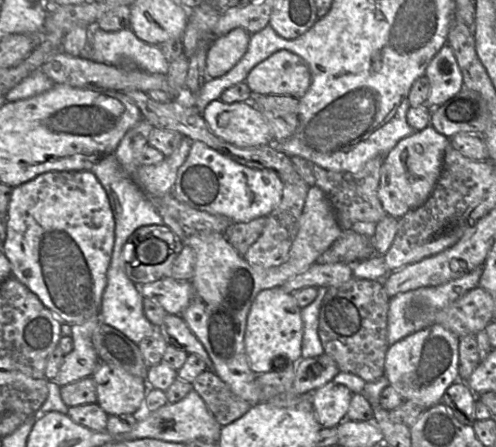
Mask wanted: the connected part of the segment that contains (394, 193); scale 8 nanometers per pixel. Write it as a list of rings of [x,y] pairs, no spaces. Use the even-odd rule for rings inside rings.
[[[431,125],[400,140],[383,157],[378,197],[386,214],[396,219],[422,206],[435,189],[450,139]]]

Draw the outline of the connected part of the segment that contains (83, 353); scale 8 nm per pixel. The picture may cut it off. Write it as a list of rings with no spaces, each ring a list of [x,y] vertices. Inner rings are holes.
[[[92,316],[82,324],[69,325],[72,326],[73,348],[63,356],[59,372],[53,380],[58,386],[91,377],[96,370],[99,358],[92,343],[92,335],[100,322],[100,316]]]

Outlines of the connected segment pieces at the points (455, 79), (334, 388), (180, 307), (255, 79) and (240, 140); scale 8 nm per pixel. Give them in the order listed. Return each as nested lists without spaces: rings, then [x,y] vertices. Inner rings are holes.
[[[448,44],[444,45],[430,61],[425,75],[430,84],[426,103],[430,109],[444,104],[464,88],[461,69]]]
[[[328,382],[310,394],[314,413],[322,427],[336,427],[347,417],[352,393],[343,385]]]
[[[167,277],[136,287],[143,297],[159,303],[171,315],[181,315],[193,296],[190,281],[177,281]]]
[[[279,50],[256,65],[245,82],[253,95],[288,95],[300,99],[308,91],[312,76],[306,61],[288,50]]]
[[[210,102],[202,113],[211,132],[238,147],[256,147],[273,142],[270,127],[261,111],[250,102]]]

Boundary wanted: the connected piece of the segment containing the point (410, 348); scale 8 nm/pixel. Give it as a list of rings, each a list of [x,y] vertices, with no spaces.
[[[434,324],[389,346],[384,376],[396,392],[424,410],[441,402],[445,391],[459,380],[459,337]]]

